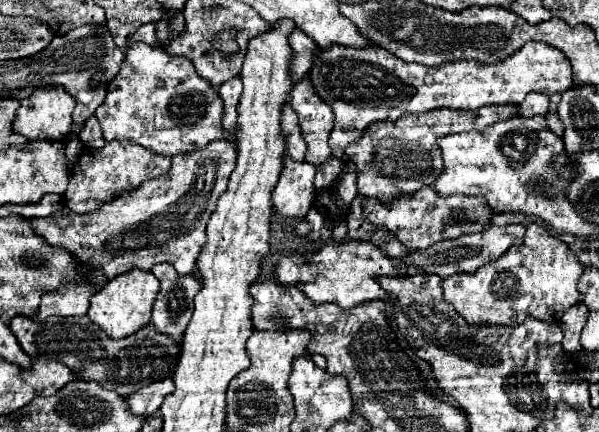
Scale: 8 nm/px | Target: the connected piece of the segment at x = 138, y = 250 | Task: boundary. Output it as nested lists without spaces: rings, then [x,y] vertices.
[[[211,142],[203,150],[173,156],[167,174],[143,182],[137,190],[123,192],[113,202],[95,210],[95,214],[77,214],[63,206],[61,212],[47,218],[31,218],[31,226],[49,244],[73,252],[81,264],[99,266],[107,278],[133,268],[151,270],[159,262],[175,266],[179,274],[193,274],[207,242],[205,224],[215,210],[219,194],[227,190],[235,158],[233,142]]]

